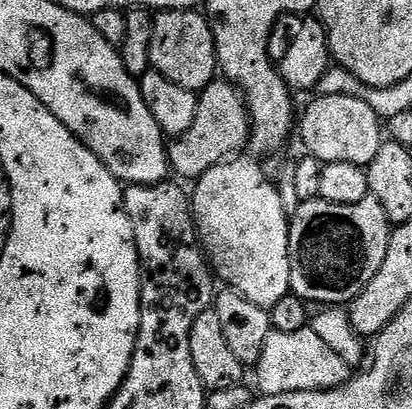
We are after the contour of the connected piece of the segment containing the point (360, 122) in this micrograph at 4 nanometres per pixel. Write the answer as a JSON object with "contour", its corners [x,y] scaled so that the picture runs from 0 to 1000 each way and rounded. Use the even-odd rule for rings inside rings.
{"contour":[[[779,232],[765,242],[765,249],[728,279],[740,374],[750,384],[774,386],[786,401],[864,401],[881,411],[913,391],[913,372],[922,372],[932,345],[930,291],[920,289],[883,244],[867,242],[864,235]]]}

